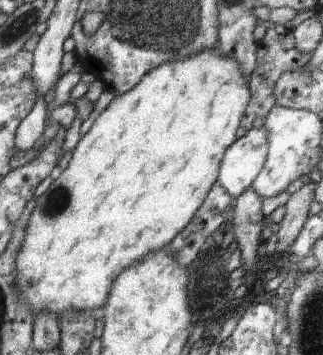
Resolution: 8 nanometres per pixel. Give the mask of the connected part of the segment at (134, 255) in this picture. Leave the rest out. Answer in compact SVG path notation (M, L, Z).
M202 50L188 58L164 62L158 68L152 68L146 76L142 76L140 82L132 90L128 90L126 94L118 94L106 106L106 110L102 110L98 114L98 118L92 122L90 130L78 140L78 144L72 150L70 164L56 180L52 180L48 190L36 200L36 206L30 212L22 250L18 252L18 258L16 258L16 274L18 274L16 284L20 286L20 298L24 302L28 302L32 314L48 312L48 314L54 314L56 320L66 310L92 310L96 314L96 310L100 312L104 308L106 298L110 294L110 286L112 286L114 278L118 278L120 272L124 272L132 262L138 262L144 254L150 254L150 252L156 252L156 250L162 250L164 246L168 246L172 242L172 238L188 226L190 218L196 214L196 210L206 200L210 188L218 182L218 170L220 170L222 156L224 156L226 148L230 148L236 142L236 128L240 126L240 118L248 106L248 100L250 100L250 90L248 90L248 80L244 76L242 66L236 60L232 60L230 56L220 54L218 50Z

